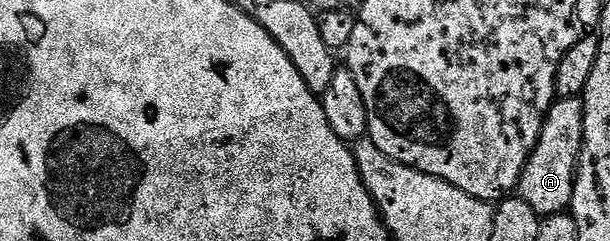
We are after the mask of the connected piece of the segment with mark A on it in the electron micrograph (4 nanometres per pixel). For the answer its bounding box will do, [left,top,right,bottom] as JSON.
[518,98,584,217]

